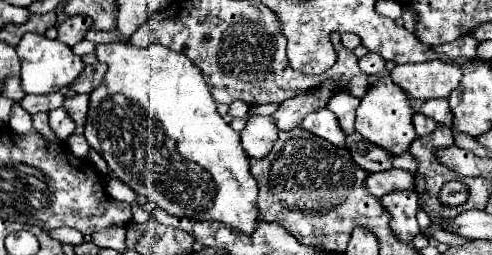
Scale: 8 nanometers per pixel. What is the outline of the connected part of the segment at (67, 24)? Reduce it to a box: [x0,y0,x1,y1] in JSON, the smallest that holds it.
[57,16,91,46]

